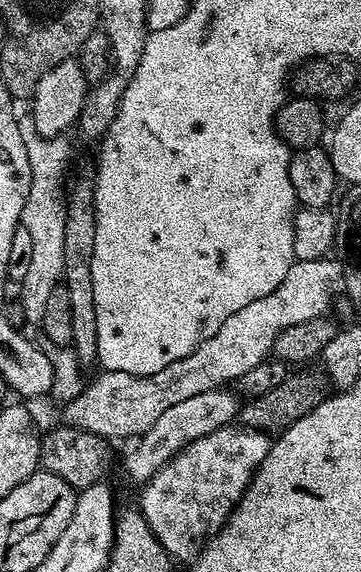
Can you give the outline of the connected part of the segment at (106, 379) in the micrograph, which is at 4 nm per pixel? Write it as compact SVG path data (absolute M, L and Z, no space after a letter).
M295 260L288 275L284 275L284 283L280 283L276 291L264 295L264 299L248 303L248 307L240 307L236 315L224 319L220 331L216 331L212 339L204 339L192 355L176 359L176 363L168 363L168 367L164 367L164 371L156 371L156 375L137 377L124 371L99 372L99 377L91 385L89 382L82 392L65 402L65 424L84 433L94 433L97 437L137 439L149 431L152 423L156 423L168 407L192 395L200 395L200 391L220 389L237 382L244 371L252 371L252 367L273 354L276 339L288 327L316 319L329 310L326 308L330 305L330 289L337 285L339 288L344 277L343 266L330 260Z

